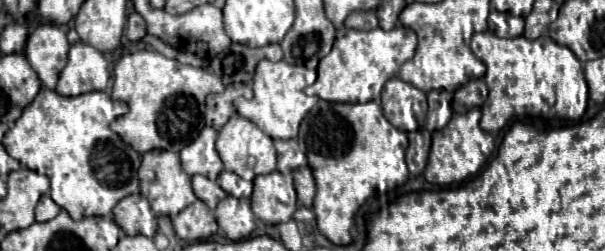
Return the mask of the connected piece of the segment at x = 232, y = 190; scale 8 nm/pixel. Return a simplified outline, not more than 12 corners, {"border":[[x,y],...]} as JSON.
{"border":[[222,171],[218,185],[232,197],[250,197],[252,183]]}

